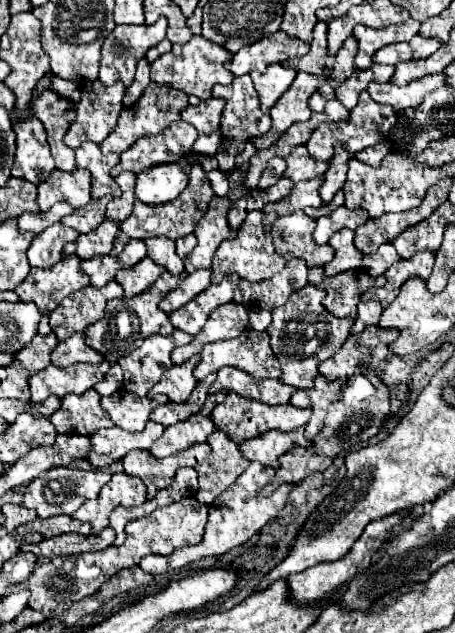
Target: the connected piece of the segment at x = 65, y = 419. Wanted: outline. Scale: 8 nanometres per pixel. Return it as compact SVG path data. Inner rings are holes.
M95 390L85 394L67 394L61 400L61 408L49 418L59 434L83 434L91 436L101 428L111 428L113 422L99 404L101 396Z

